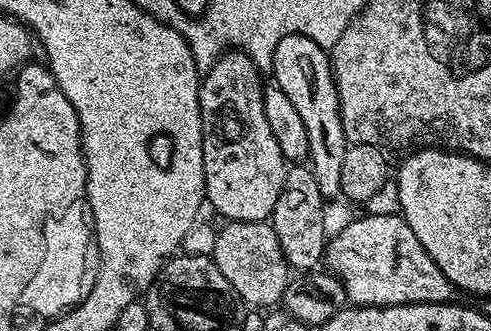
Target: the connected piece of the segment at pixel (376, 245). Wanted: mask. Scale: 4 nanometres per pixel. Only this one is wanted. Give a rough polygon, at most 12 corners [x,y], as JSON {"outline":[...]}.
{"outline":[[362,214],[324,266],[359,307],[451,303],[404,215]]}

